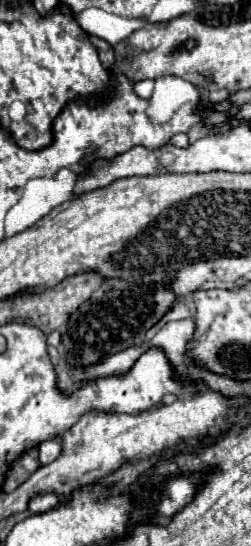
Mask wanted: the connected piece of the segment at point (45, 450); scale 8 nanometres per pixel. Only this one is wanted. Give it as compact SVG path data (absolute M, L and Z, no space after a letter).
M58 438L46 440L46 442L38 444L38 450L40 450L40 464L46 466L60 456L60 440Z

